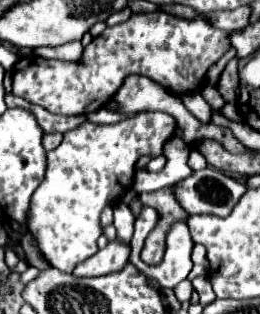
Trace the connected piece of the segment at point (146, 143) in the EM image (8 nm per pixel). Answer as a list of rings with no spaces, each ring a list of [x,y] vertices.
[[[140,113],[128,121],[99,125],[88,120],[76,127],[74,131],[64,134],[62,143],[46,153],[46,177],[42,179],[40,187],[34,191],[30,199],[30,209],[26,213],[26,227],[28,233],[34,237],[40,255],[56,269],[64,273],[72,273],[78,263],[88,259],[98,251],[98,237],[102,235],[102,227],[98,225],[98,217],[108,201],[118,201],[122,193],[132,187],[134,167],[138,157],[162,155],[162,145],[172,137],[176,129],[174,117],[166,113]]]

